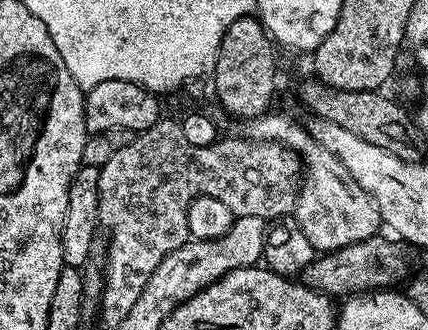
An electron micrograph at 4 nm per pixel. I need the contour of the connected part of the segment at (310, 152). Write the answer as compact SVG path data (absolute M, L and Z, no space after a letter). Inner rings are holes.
M267 112L258 118L251 118L245 123L244 131L247 139L255 142L279 142L297 152L305 167L304 177L300 183L298 201L292 211L293 221L308 236L315 251L329 252L339 250L348 244L363 242L379 233L378 226L383 225L382 217L374 199L352 180L348 168L332 154L328 148L321 146L312 135L306 131L300 121L293 122L286 114Z

